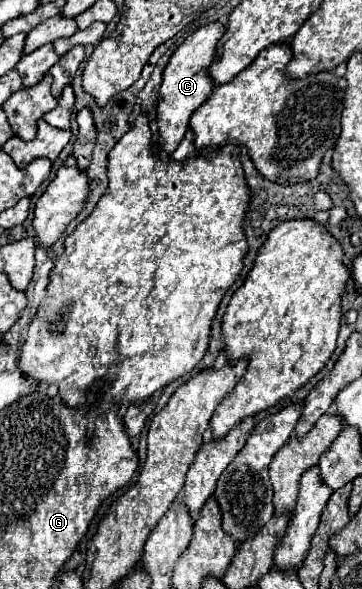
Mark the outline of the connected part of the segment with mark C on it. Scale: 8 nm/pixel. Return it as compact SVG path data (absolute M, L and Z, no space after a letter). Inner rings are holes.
M220 21L200 27L190 37L186 37L186 41L174 51L174 55L170 57L170 61L164 69L162 87L158 93L158 133L160 133L158 141L166 153L176 151L184 133L188 131L192 113L208 99L208 95L216 87L208 69L216 57L216 45L218 45L220 37L224 35L224 31L226 31L226 27Z

